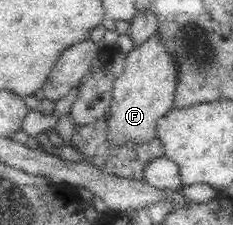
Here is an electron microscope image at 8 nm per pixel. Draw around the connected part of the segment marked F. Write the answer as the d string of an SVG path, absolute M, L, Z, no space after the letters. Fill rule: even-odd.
M159 34L147 38L126 53L125 69L113 83L111 105L105 116L108 139L112 145L143 145L157 137L155 127L159 117L175 108L177 77L177 60L161 42Z

